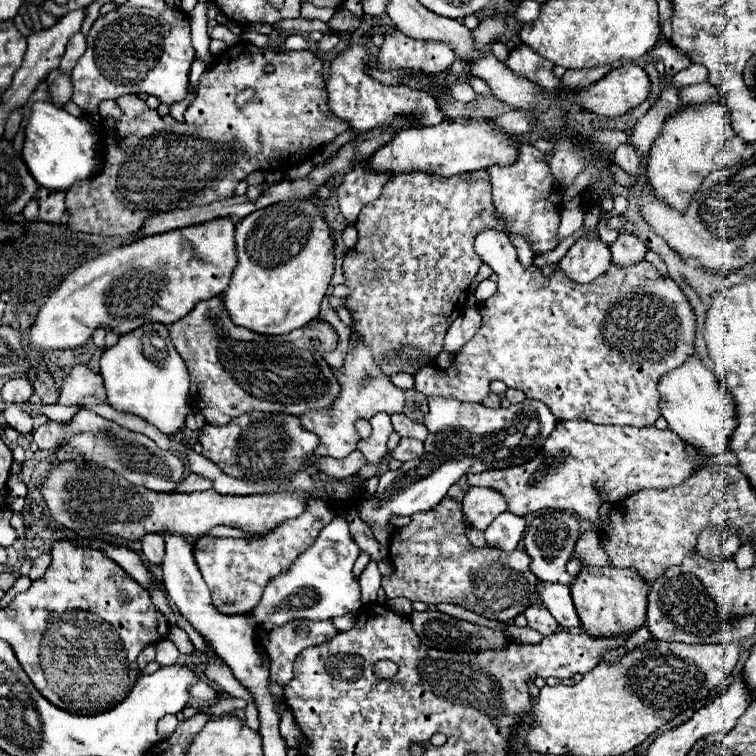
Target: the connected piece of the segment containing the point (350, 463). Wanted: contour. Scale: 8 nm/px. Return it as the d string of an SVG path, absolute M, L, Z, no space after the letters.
M354 450L342 460L326 456L326 458L318 458L314 464L318 472L328 474L330 478L348 478L348 476L354 476L366 464L366 458L360 450Z

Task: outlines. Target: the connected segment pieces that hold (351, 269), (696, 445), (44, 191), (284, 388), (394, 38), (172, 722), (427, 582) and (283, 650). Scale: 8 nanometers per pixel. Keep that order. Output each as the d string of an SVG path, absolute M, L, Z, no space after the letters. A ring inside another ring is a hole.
M480 170L480 172L472 172L472 174L460 174L460 176L454 176L454 178L440 178L440 176L430 176L430 174L422 174L422 172L408 172L408 174L398 174L398 176L392 176L392 178L390 178L390 180L388 180L388 184L384 184L384 190L382 190L382 194L380 194L380 196L378 196L378 200L374 200L374 202L370 202L370 204L366 204L366 206L364 206L364 208L362 208L362 212L360 212L360 216L358 216L358 220L356 220L356 230L358 230L358 244L356 244L356 246L354 246L354 248L352 248L352 250L348 250L348 252L346 252L346 256L344 256L344 266L342 266L342 268L344 268L344 278L346 278L346 286L348 286L348 288L350 288L350 290L352 290L352 296L350 296L350 298L346 298L346 304L348 304L348 308L350 308L350 310L352 310L352 312L354 312L354 328L356 328L356 330L358 330L358 332L360 332L360 336L362 336L362 342L364 342L364 344L368 344L368 346L370 346L370 350L372 350L372 352L374 352L374 358L376 358L376 362L378 362L378 366L380 366L380 368L382 368L382 372L384 372L384 374L388 374L388 376L392 376L392 374L396 374L396 372L406 372L406 374L414 374L414 372L416 372L416 370L418 370L418 368L422 368L422 366L426 366L426 364L428 364L428 366L430 366L430 364L434 364L434 362L436 362L436 358L438 358L438 352L442 352L442 344L444 344L444 336L446 336L446 328L448 328L448 326L450 326L450 324L452 324L452 320L456 320L456 318L458 318L458 316L460 316L460 314L462 314L462 312L464 312L464 310L466 310L466 292L468 292L468 286L470 286L470 282L472 282L472 278L474 278L474 276L476 276L476 272L478 272L478 268L480 268L480 264L482 264L482 262L480 262L480 256L478 256L478 254L476 254L476 252L474 252L474 238L476 238L476 234L478 234L478 232L482 232L482 230L490 230L490 228L494 228L494 230L502 230L502 232L504 232L504 234L506 234L506 236L508 236L508 238L510 238L510 242L512 242L512 244L514 244L514 248L516 248L516 252L518 252L518 260L520 260L520 262L522 262L522 264L524 264L524 266L530 266L530 264L532 264L532 258L534 258L534 252L532 252L532 248L530 248L530 244L528 244L528 242L526 242L526 240L524 240L524 236L518 236L518 234L514 234L514 232L510 232L510 228L508 228L508 224L506 224L506 220L504 220L504 218L502 218L502 216L498 216L498 212L496 212L496 208L494 208L494 204L492 204L492 192L490 192L490 176L488 176L488 172L486 172L486 170ZM404 346L410 346L410 348L418 348L418 350L420 350L420 352L422 352L422 354L424 354L424 356L426 356L426 364L418 364L418 360L410 360L410 356L406 356L406 354L404 354L404 352L402 352L402 348L404 348Z
M690 356L684 366L668 372L660 380L658 390L662 396L662 416L668 422L668 430L672 430L686 446L692 446L702 458L712 458L726 450L736 428L734 400L730 392L718 384L714 374L698 360L698 356Z
M40 188L38 190L38 204L40 204L40 220L42 222L50 222L56 224L60 222L66 204L64 204L64 196L62 192L54 192L48 188Z
M218 296L198 302L188 316L170 326L170 340L190 374L192 406L214 426L256 410L300 416L308 410L328 408L338 398L340 386L314 344L316 334L336 332L320 320L284 336L264 336L234 326Z
M398 30L384 34L384 44L376 56L378 70L418 68L424 74L448 70L450 62L454 62L454 52L446 44L412 40Z
M164 716L158 722L158 736L160 736L160 740L166 740L176 730L176 724L178 724L176 716Z
M446 496L438 508L418 512L410 524L392 532L392 574L382 576L388 598L404 596L426 604L450 602L464 606L484 618L510 622L536 600L536 576L530 572L530 556L522 550L502 552L498 548L474 548L466 538L460 502Z
M292 620L290 624L278 628L278 626L272 626L272 624L262 624L262 632L260 632L260 638L262 638L262 646L266 648L266 654L270 658L270 678L280 684L280 686L286 686L288 680L292 678L292 664L294 664L294 658L308 646L318 646L318 644L324 644L328 640L332 640L334 636L338 634L336 626L332 624L332 620L322 620L322 622L310 622L310 620Z

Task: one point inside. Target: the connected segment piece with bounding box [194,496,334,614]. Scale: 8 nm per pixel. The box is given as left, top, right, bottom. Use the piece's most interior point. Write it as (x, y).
(236, 569)

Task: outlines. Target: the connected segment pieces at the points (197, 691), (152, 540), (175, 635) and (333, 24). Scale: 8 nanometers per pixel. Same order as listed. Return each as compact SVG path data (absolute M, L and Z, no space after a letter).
M198 680L198 682L194 684L194 688L190 690L190 696L192 696L192 698L202 698L202 700L212 702L214 696L216 696L216 688L214 688L208 680Z
M146 534L142 538L142 552L144 552L148 562L162 566L164 550L166 550L166 546L164 546L164 538L160 534Z
M172 626L172 628L170 628L168 640L172 640L172 642L178 646L180 654L192 654L192 652L194 652L194 646L192 646L188 634L186 634L182 628L178 628L178 626Z
M342 6L342 8L338 10L338 14L328 22L328 26L330 26L330 28L334 28L334 30L338 30L338 32L352 34L354 30L358 30L358 28L360 28L360 22L362 22L362 18L352 16L352 14Z

